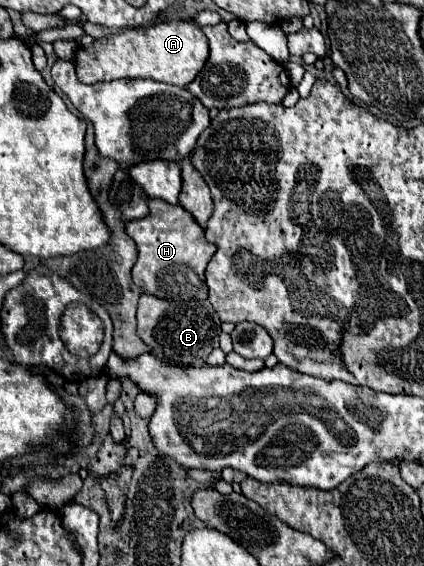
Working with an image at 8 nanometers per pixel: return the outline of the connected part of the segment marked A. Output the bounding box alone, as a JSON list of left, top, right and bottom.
[75,21,209,87]

